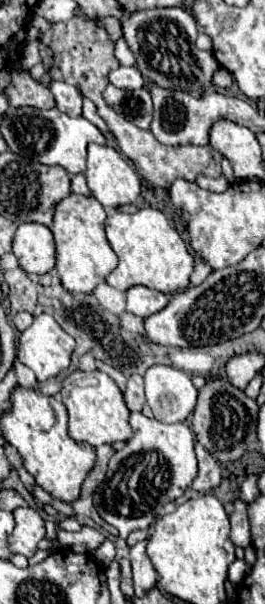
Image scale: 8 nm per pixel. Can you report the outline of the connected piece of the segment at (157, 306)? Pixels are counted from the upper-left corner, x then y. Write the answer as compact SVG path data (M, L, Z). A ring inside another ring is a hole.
M134 285L126 291L126 301L128 301L128 313L134 313L138 317L150 317L164 309L168 305L168 299L164 293L148 289L144 285Z

